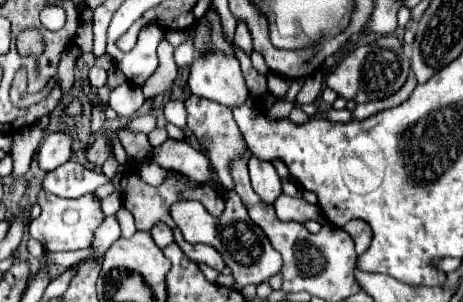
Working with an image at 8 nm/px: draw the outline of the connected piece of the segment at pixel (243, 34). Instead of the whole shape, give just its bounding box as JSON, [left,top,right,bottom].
[233,21,253,53]

